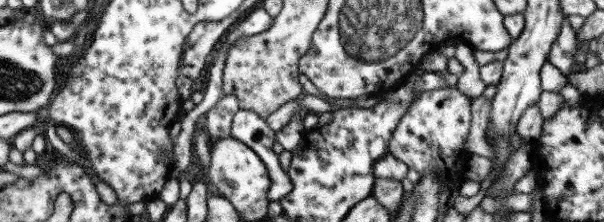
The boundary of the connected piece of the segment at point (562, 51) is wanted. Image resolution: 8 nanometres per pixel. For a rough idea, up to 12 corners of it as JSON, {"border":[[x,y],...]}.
{"border":[[563,19],[549,62],[563,74],[586,68],[575,60],[575,33]]}

